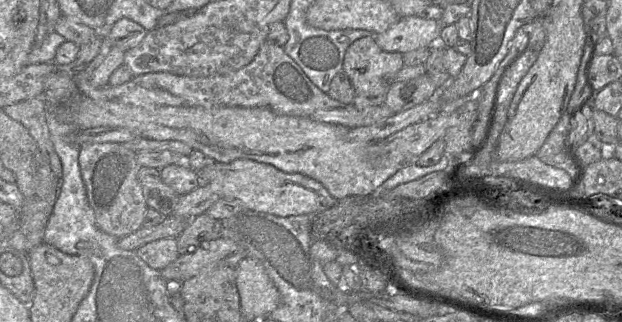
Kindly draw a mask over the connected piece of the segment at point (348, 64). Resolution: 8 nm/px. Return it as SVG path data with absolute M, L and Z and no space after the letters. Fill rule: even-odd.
M374 36L359 38L350 44L345 52L342 71L350 79L354 89L353 106L359 110L384 104L393 76L404 66L403 54L383 51Z

